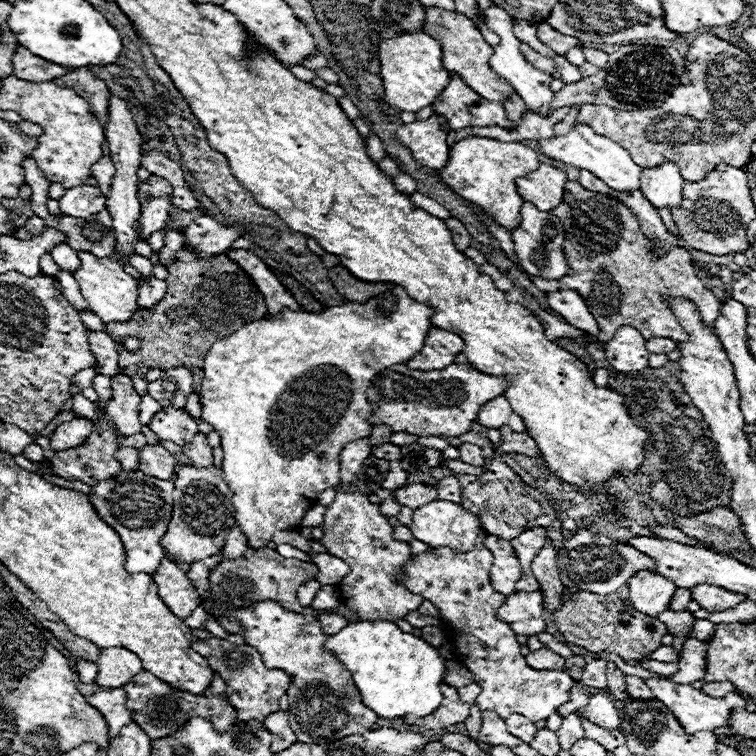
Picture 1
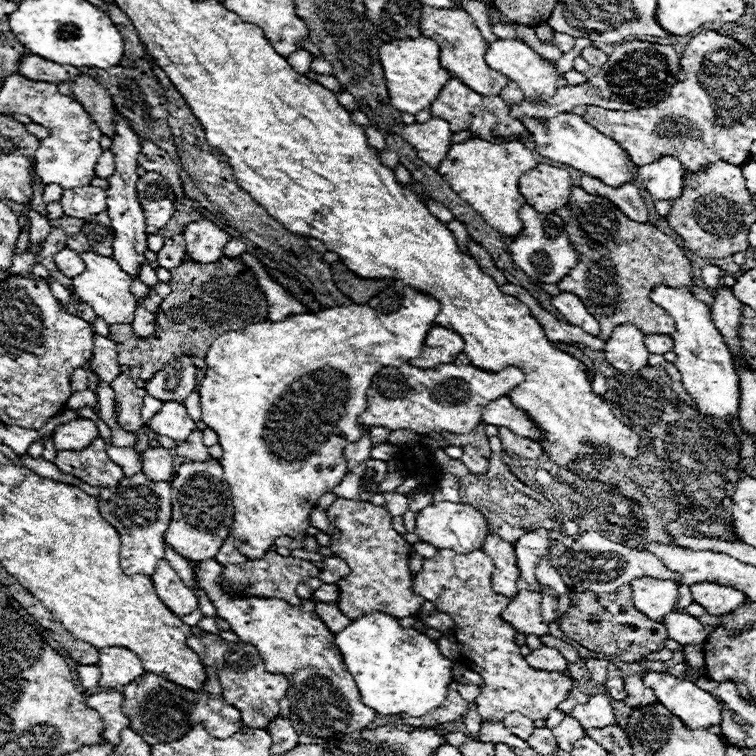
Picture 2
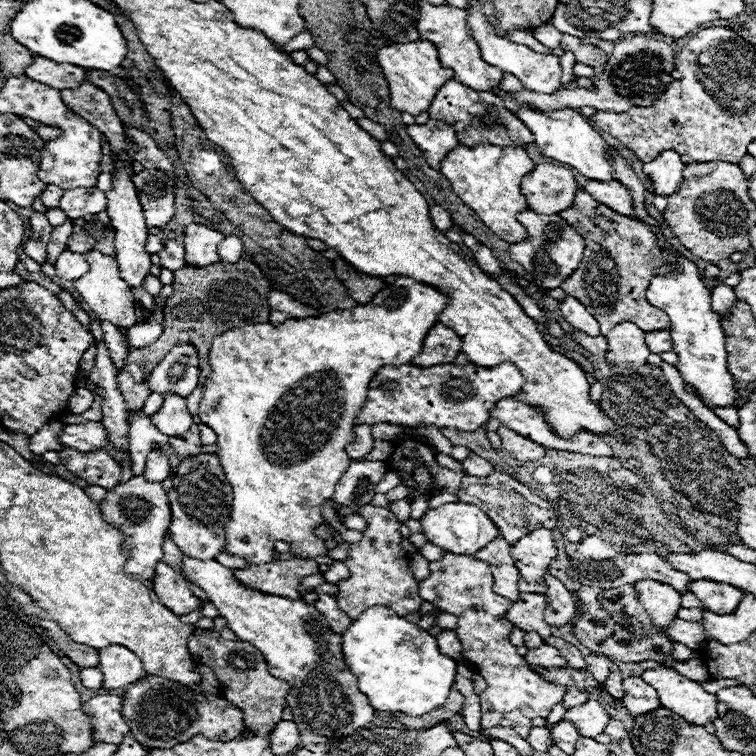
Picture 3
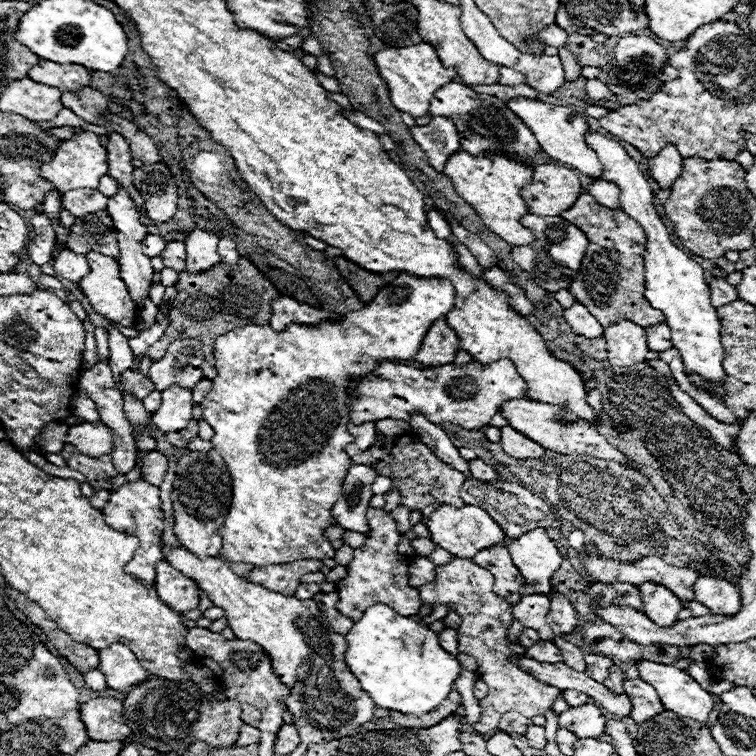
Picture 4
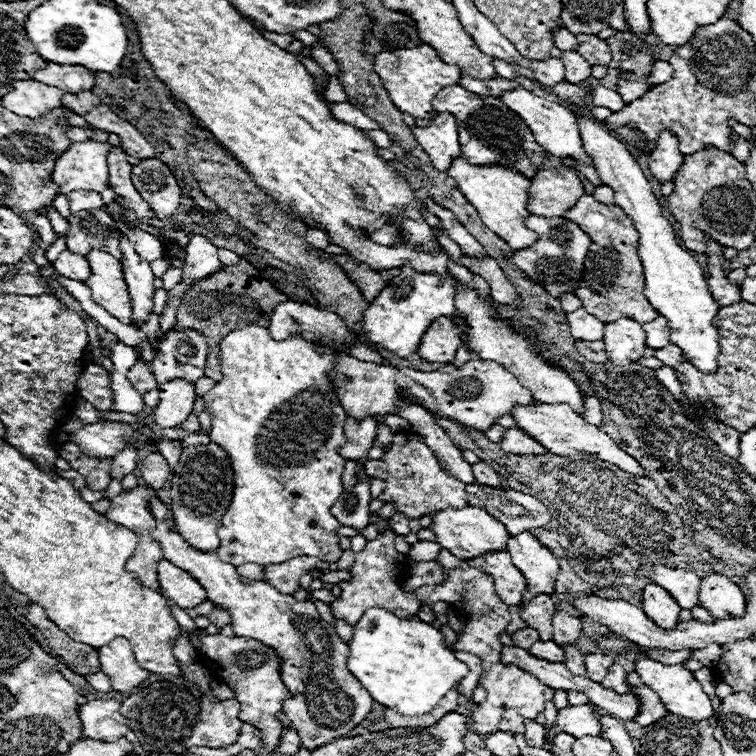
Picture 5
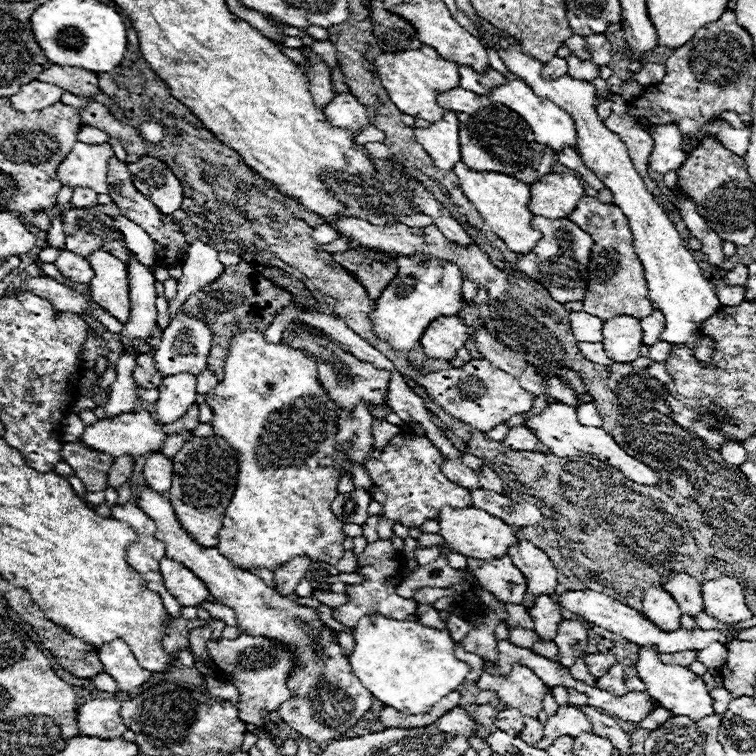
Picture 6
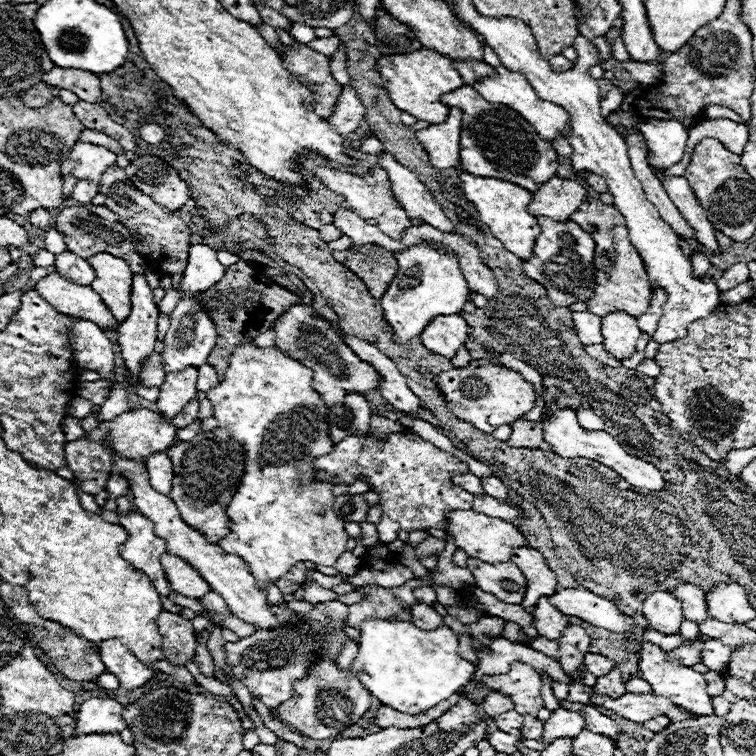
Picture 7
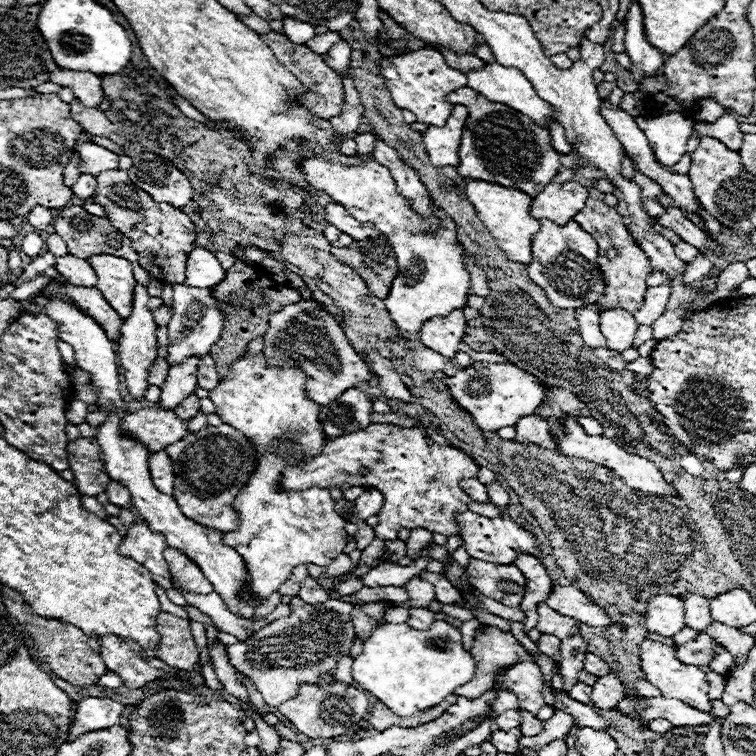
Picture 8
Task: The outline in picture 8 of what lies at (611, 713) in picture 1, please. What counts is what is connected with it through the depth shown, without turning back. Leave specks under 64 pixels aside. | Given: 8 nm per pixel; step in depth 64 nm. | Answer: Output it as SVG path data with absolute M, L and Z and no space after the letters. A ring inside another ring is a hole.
M554 710L554 716L544 722L544 730L550 730L550 742L562 740L564 736L568 736L570 728L576 728L576 720L570 714L558 712L558 710Z

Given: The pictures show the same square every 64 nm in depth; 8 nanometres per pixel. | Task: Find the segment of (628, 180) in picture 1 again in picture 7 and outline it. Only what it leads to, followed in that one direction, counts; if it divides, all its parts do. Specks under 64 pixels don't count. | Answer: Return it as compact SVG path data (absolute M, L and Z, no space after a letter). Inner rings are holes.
M500 66L496 68L496 76L490 76L490 78L484 78L482 82L476 82L474 86L478 90L478 94L484 98L484 100L490 100L490 102L498 102L498 104L506 104L510 108L514 108L518 114L526 116L526 120L530 120L530 124L534 124L534 130L538 132L538 136L542 136L542 140L550 140L554 142L558 136L564 136L568 138L570 134L570 124L568 124L568 114L564 108L552 104L552 102L546 102L546 100L540 100L536 96L536 92L532 90L532 86L528 84L528 80L518 74L518 72L510 72L508 68Z

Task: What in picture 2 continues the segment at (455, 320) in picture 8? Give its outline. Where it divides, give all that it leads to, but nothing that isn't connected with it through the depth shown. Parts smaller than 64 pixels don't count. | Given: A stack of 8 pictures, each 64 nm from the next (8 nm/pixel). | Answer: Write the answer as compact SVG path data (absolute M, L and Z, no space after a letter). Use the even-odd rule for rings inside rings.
M434 326L430 328L426 342L424 342L424 350L418 358L410 360L410 366L422 368L422 370L430 370L442 364L452 364L454 358L462 352L464 348L464 340L462 336L458 336L454 330L442 328L442 326Z

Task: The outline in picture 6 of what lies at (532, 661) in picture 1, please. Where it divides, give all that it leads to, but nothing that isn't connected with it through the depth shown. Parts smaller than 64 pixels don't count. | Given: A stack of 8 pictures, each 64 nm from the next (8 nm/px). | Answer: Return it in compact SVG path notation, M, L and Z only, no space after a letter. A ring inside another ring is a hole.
M538 640L530 650L532 650L532 652L538 652L540 656L546 656L546 658L550 658L550 660L560 660L560 650L556 648L554 642Z

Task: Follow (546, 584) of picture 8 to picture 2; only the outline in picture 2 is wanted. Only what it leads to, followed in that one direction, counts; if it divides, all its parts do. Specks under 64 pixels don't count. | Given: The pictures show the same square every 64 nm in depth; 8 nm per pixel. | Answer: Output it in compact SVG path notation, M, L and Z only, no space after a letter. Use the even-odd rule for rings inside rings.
M538 528L532 532L522 534L514 544L514 554L516 554L516 562L520 572L520 580L518 580L518 588L520 590L530 590L530 592L540 592L540 584L536 580L536 562L548 554L550 548L550 538L548 538L548 530Z

